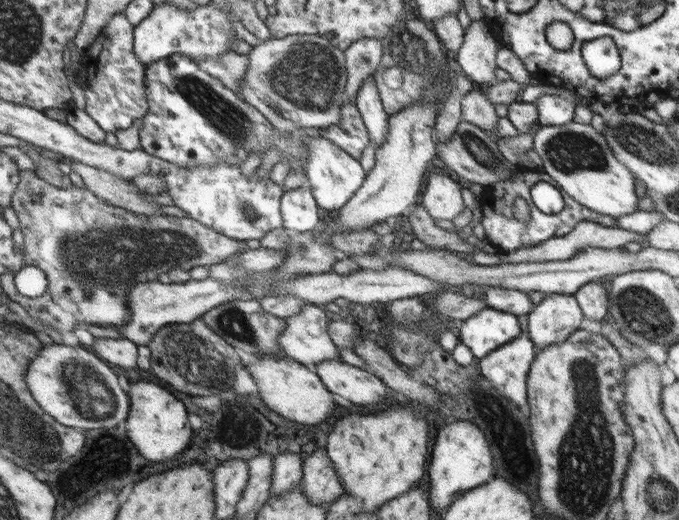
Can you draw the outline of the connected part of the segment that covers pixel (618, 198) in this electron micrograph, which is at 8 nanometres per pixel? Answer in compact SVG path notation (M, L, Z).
M570 121L562 126L541 125L533 136L533 150L542 159L542 172L549 174L560 189L596 214L618 218L638 211L632 173L615 156L606 139L592 126Z

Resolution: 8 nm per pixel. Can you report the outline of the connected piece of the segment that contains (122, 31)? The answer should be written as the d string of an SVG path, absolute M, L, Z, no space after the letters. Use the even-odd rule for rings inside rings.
M126 13L116 14L110 24L101 30L98 38L89 48L92 71L86 86L88 106L85 108L108 132L117 133L134 127L138 118L145 118L150 112L151 101L147 92L147 67L135 49L135 25Z

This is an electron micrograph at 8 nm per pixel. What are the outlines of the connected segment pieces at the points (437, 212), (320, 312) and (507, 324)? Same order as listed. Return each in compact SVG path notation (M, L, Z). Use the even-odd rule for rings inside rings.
M432 172L425 184L421 203L435 220L451 220L464 210L461 186L454 176Z
M304 305L297 315L284 317L284 328L278 335L277 342L286 357L290 357L300 364L306 365L309 369L314 370L319 362L323 360L338 359L343 361L338 353L338 346L330 338L327 328L330 319L326 317L323 307L317 305Z
M490 307L479 310L469 319L459 322L459 339L470 348L475 359L490 355L522 334L514 313Z

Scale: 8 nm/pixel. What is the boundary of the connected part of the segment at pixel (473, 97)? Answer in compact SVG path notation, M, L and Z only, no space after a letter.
M475 87L463 97L461 114L466 122L475 124L486 132L495 131L499 119L494 111L494 104L487 99L479 87Z

